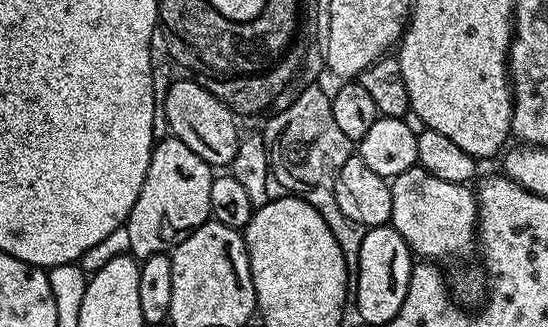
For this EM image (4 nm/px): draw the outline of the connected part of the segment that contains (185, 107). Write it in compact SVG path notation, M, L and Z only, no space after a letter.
M173 80L164 101L165 116L171 136L178 138L198 159L213 167L231 166L239 149L242 133L236 130L237 114L231 107L209 91L207 84L196 81Z

